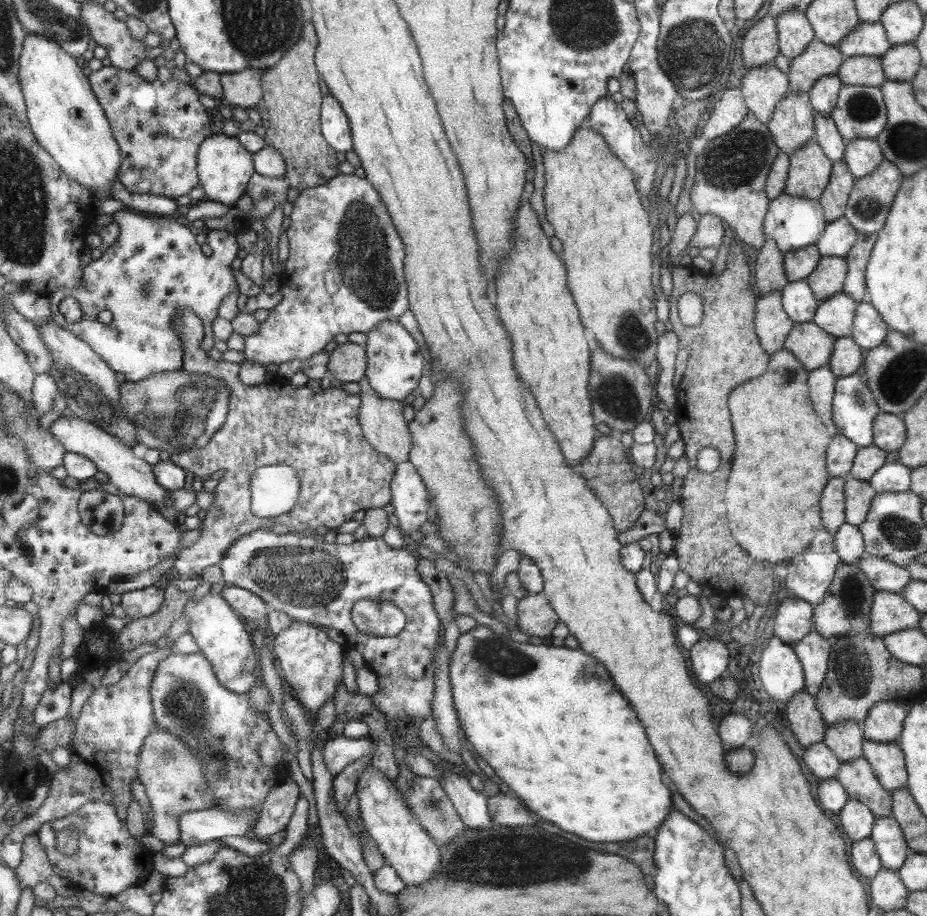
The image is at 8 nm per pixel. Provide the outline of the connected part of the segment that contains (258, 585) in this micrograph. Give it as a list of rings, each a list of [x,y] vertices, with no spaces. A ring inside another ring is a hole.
[[[268,528],[247,532],[237,538],[225,552],[218,564],[222,570],[223,581],[228,585],[253,591],[264,599],[270,609],[285,612],[290,618],[320,626],[334,628],[343,634],[347,645],[356,649],[364,659],[365,666],[376,674],[378,690],[369,696],[370,702],[388,721],[403,723],[414,720],[416,724],[430,718],[433,714],[433,698],[436,685],[435,650],[440,638],[440,618],[432,606],[430,587],[416,572],[415,556],[406,549],[390,547],[382,537],[365,537],[351,544],[318,543],[314,536],[305,537],[303,532],[276,534]],[[366,598],[385,600],[395,604],[406,615],[405,629],[394,637],[378,637],[357,629],[353,622],[353,606]]]

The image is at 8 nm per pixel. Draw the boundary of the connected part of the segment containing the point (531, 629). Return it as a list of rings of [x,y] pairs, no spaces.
[[[542,592],[526,594],[517,602],[517,626],[519,635],[526,634],[530,638],[545,638],[552,634],[560,616],[552,607],[547,596]]]

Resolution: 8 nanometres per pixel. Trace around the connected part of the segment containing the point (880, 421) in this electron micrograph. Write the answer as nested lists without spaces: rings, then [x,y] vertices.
[[[881,413],[873,424],[874,445],[886,450],[886,453],[895,456],[895,453],[908,441],[908,428],[899,415]]]

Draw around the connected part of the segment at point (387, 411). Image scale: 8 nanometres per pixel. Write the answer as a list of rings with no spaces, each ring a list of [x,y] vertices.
[[[366,377],[359,382],[359,385],[359,397],[361,398],[360,424],[365,438],[374,450],[388,456],[396,465],[408,462],[410,460],[410,450],[413,449],[413,436],[410,435],[409,426],[404,419],[404,401],[382,398],[377,390],[370,386]]]

